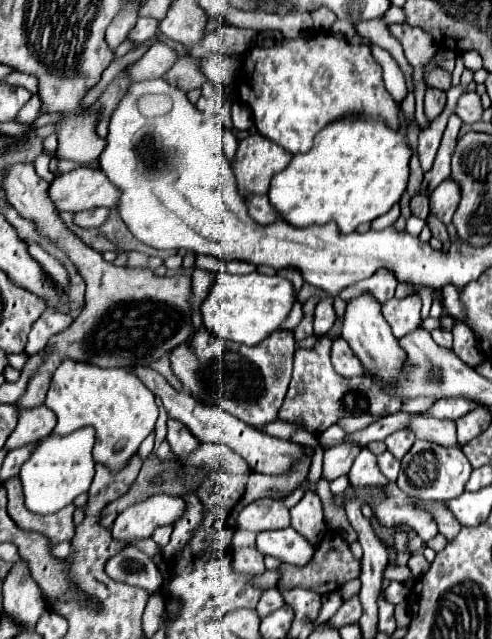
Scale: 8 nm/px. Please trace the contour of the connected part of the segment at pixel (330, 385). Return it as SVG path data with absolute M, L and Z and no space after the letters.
M331 333L321 335L317 345L311 351L295 351L293 379L291 379L287 397L283 401L283 407L279 411L281 419L301 421L307 427L307 431L319 435L329 425L337 423L337 419L341 417L349 417L349 415L385 417L401 409L399 397L387 395L377 385L373 385L373 381L369 381L367 377L351 377L351 379L339 377L339 373L331 369L329 349L331 349Z

